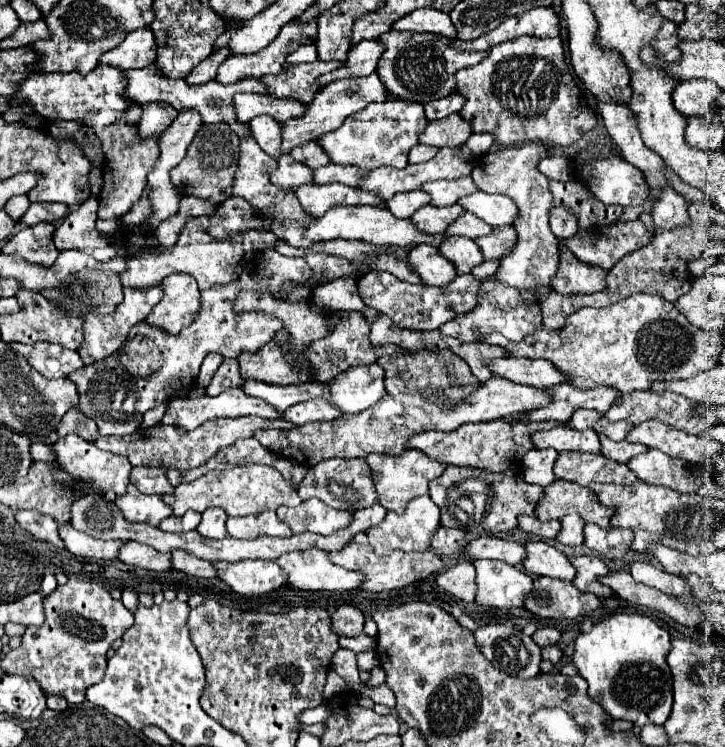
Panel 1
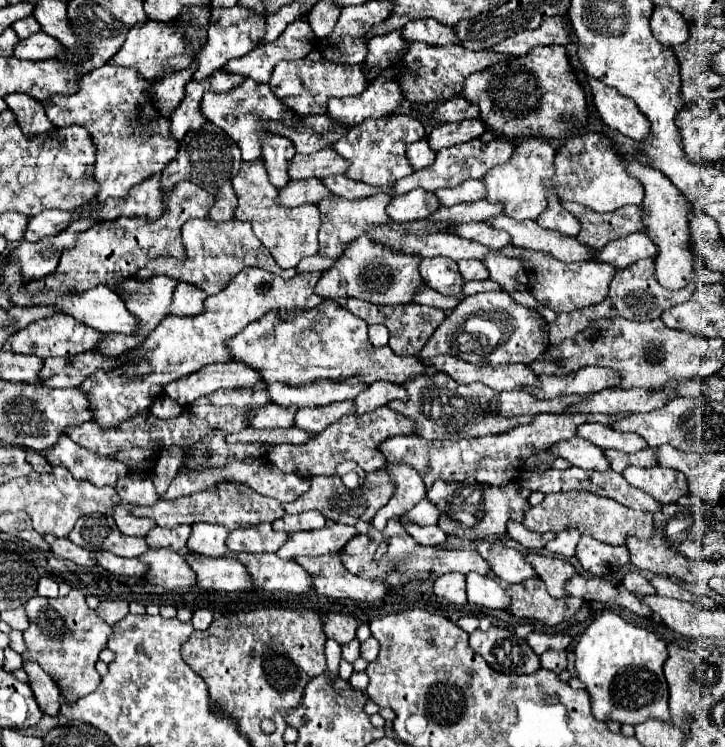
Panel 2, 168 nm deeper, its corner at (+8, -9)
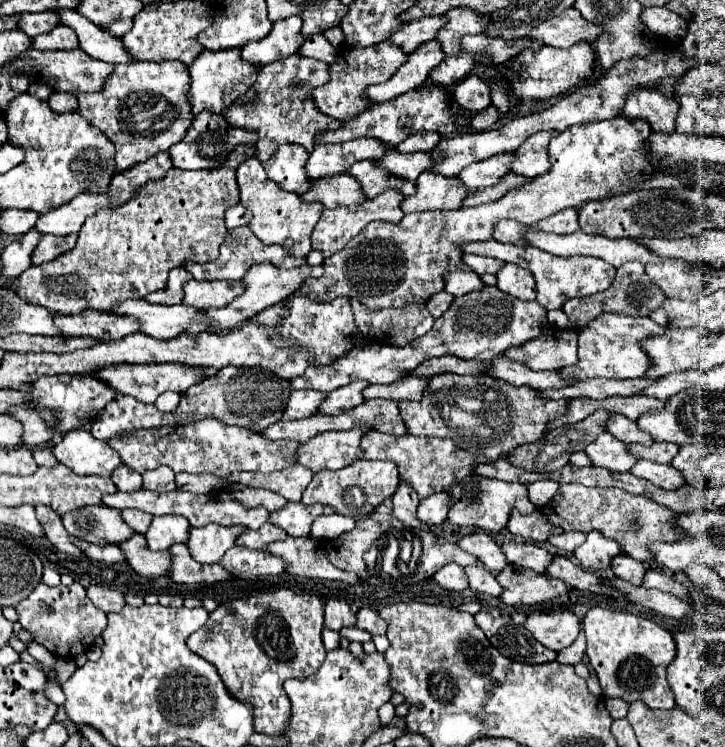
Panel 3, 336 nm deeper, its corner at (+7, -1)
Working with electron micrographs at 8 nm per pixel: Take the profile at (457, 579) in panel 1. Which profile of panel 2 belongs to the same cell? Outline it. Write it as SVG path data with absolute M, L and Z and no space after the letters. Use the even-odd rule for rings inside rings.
M446 573L434 581L434 593L454 605L466 605L466 583L460 573Z

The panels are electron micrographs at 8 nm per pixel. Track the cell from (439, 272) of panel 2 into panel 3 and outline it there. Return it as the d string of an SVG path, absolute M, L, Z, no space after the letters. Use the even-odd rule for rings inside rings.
M453 269L447 277L445 277L445 291L451 293L453 297L463 297L467 293L473 291L481 291L485 285L479 279L479 275L475 271L467 271L467 269Z

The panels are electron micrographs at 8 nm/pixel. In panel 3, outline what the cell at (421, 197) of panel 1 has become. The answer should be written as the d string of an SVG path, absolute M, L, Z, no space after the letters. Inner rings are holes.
M425 171L417 179L417 193L407 197L401 205L403 213L413 211L457 211L463 207L463 199L469 191L459 177L443 177L435 171Z

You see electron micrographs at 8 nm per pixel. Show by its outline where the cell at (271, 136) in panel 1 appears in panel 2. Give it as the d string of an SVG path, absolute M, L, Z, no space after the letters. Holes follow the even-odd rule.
M274 133L262 135L260 145L262 145L262 161L268 169L270 183L280 189L288 181L288 163L292 155L296 155L296 149L292 147L290 139L284 139Z

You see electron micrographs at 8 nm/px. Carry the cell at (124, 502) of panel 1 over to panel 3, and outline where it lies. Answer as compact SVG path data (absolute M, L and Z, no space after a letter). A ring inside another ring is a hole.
M123 509L121 515L123 515L125 523L127 523L135 533L147 533L147 529L149 529L149 525L151 525L151 519L153 519L153 515L143 513L143 511L139 511L139 509Z

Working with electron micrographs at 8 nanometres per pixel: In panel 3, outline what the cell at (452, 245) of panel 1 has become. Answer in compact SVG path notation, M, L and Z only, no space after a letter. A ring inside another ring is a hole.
M463 255L463 261L479 275L483 273L497 273L501 271L503 263L499 259L491 259L491 257L481 257L481 255Z

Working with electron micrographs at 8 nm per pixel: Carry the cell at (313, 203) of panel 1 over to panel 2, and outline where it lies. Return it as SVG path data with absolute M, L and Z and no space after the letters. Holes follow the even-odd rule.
M378 193L374 197L366 197L366 199L344 199L344 197L326 197L318 203L320 215L322 215L322 225L320 225L320 251L322 255L328 257L340 257L346 249L348 243L352 243L354 239L358 239L364 233L366 225L380 225L380 223L390 223L388 215L386 215L386 205L390 203L390 195L388 193Z

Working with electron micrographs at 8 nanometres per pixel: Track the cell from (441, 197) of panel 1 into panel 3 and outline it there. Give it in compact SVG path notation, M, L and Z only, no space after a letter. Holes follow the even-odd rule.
M505 153L505 155L493 155L493 159L485 159L485 163L473 163L473 167L465 167L461 171L459 179L465 183L469 189L485 189L495 185L511 167L515 153Z

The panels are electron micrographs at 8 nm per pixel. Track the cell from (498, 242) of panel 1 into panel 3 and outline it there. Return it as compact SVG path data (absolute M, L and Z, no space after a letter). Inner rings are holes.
M505 263L503 269L497 273L497 287L521 301L535 299L535 279L531 271L525 271L523 267L511 263Z

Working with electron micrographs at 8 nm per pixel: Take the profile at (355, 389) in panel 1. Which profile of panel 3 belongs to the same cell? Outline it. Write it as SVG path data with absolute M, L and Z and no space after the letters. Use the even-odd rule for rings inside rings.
M407 375L389 385L369 385L363 391L365 399L395 399L395 401L421 401L423 389L427 387L427 377Z

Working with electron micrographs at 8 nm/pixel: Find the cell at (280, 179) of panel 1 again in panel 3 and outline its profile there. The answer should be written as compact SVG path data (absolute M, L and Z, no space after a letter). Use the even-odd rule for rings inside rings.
M341 175L337 179L317 179L313 181L313 187L301 195L307 203L321 203L325 209L335 209L341 205L353 205L367 201L367 195L363 193L361 185L353 175Z

